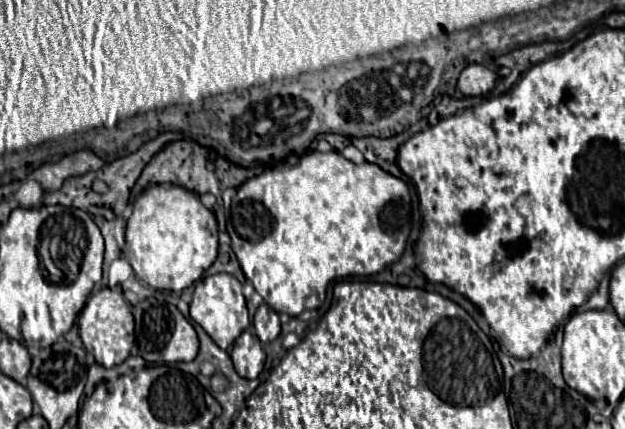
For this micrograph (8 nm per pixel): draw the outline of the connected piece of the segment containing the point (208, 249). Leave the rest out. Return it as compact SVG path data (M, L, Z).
M159 183L148 187L134 203L132 215L125 228L123 254L128 259L137 279L154 289L182 291L202 277L202 273L216 261L218 255L218 223L210 209L200 203L200 197L184 187Z

